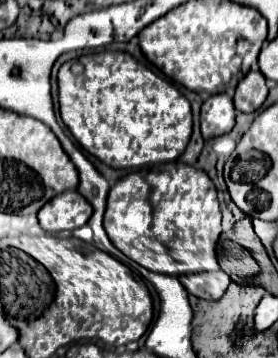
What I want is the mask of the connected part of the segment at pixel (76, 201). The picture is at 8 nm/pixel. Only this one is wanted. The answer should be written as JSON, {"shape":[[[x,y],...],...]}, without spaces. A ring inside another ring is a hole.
{"shape":[[[65,191],[47,201],[39,211],[39,223],[47,233],[73,231],[83,227],[93,213],[93,207],[77,191]]]}

